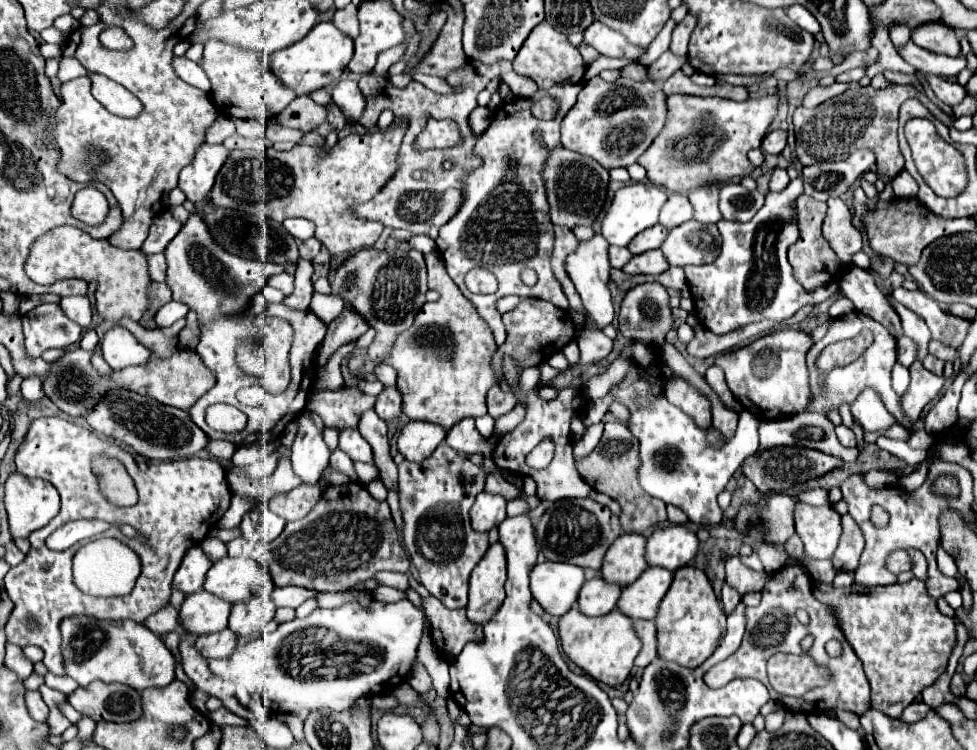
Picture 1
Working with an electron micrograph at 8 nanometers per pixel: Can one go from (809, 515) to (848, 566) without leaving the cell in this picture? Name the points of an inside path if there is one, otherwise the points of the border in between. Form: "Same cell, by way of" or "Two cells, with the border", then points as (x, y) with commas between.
Two cells, with the border (831, 559), (834, 556), (837, 546), (839, 545), (839, 540), (842, 534), (840, 516)

